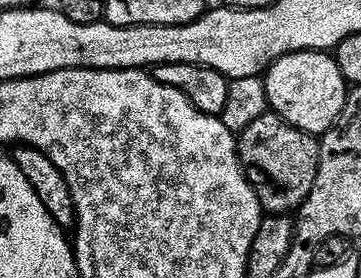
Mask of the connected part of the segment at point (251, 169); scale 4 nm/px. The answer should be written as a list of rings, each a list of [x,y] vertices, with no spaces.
[[[268,109],[243,128],[236,140],[237,155],[250,185],[255,189],[262,212],[271,215],[296,212],[307,193],[311,193],[311,185],[315,185],[321,152],[318,136],[300,131],[276,111]]]

